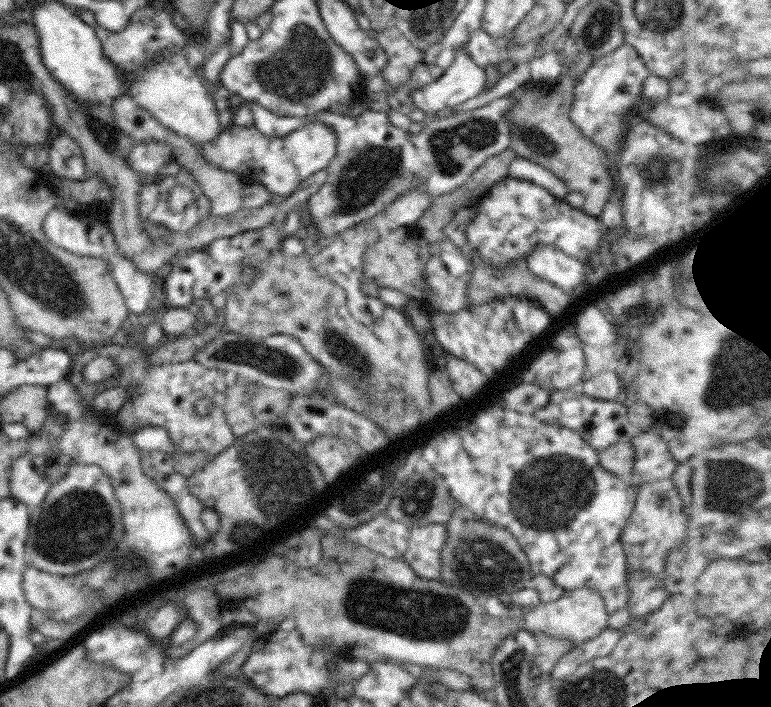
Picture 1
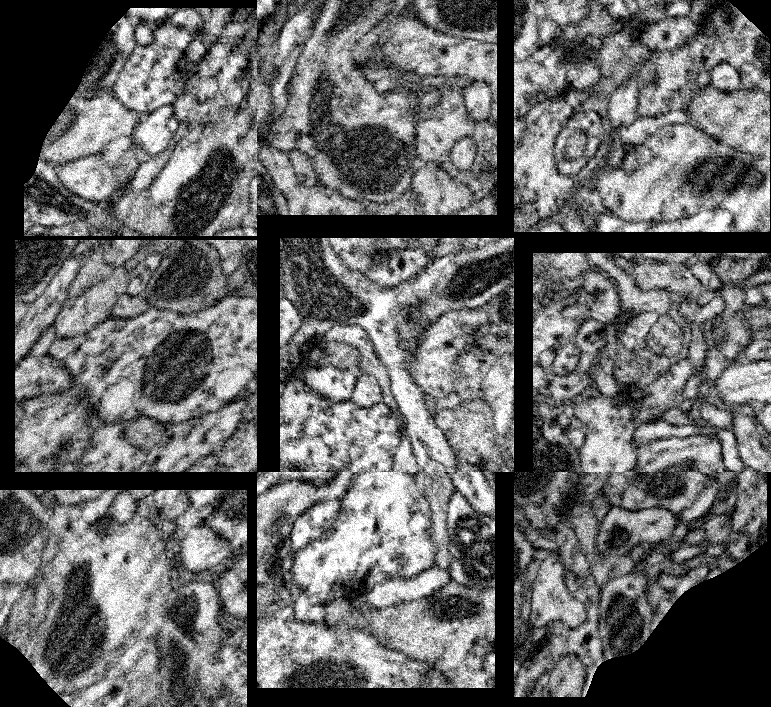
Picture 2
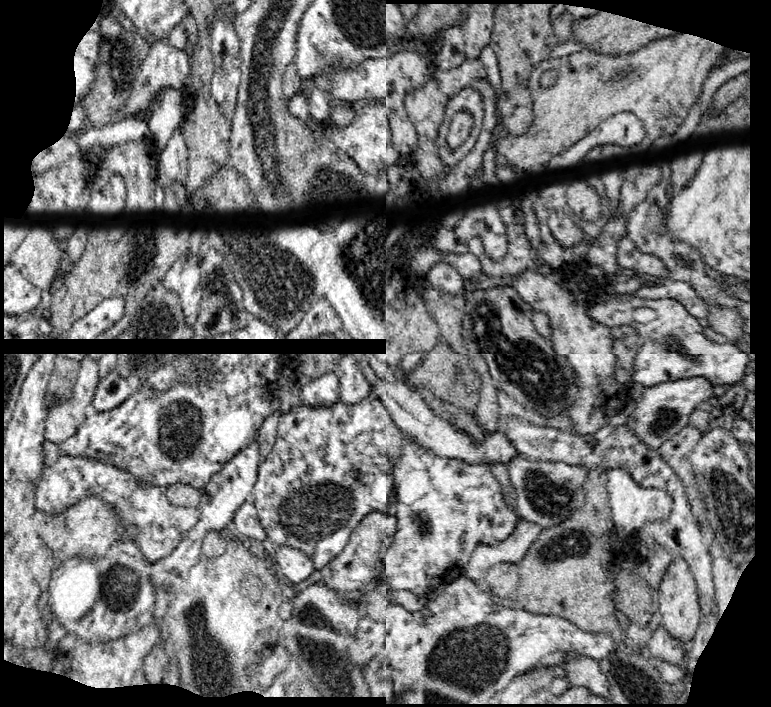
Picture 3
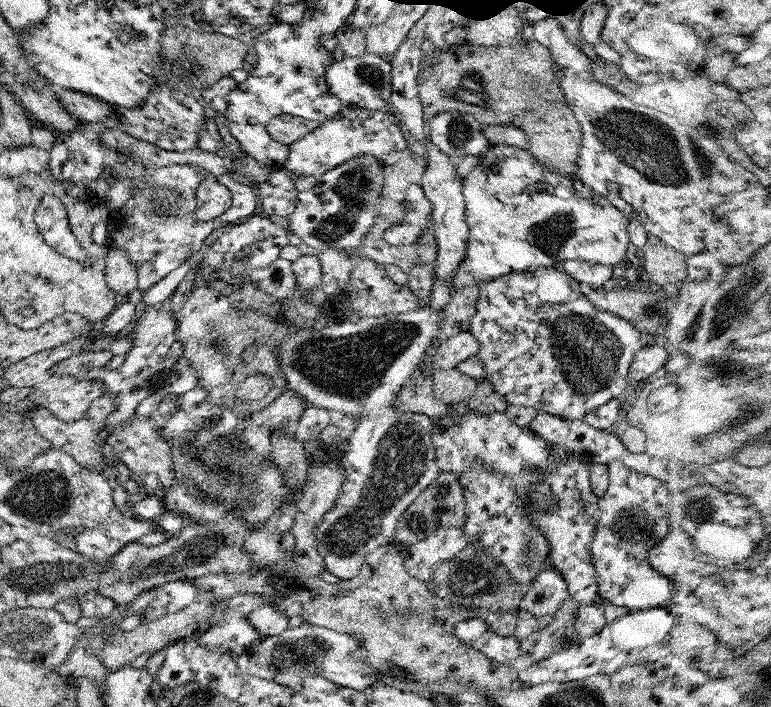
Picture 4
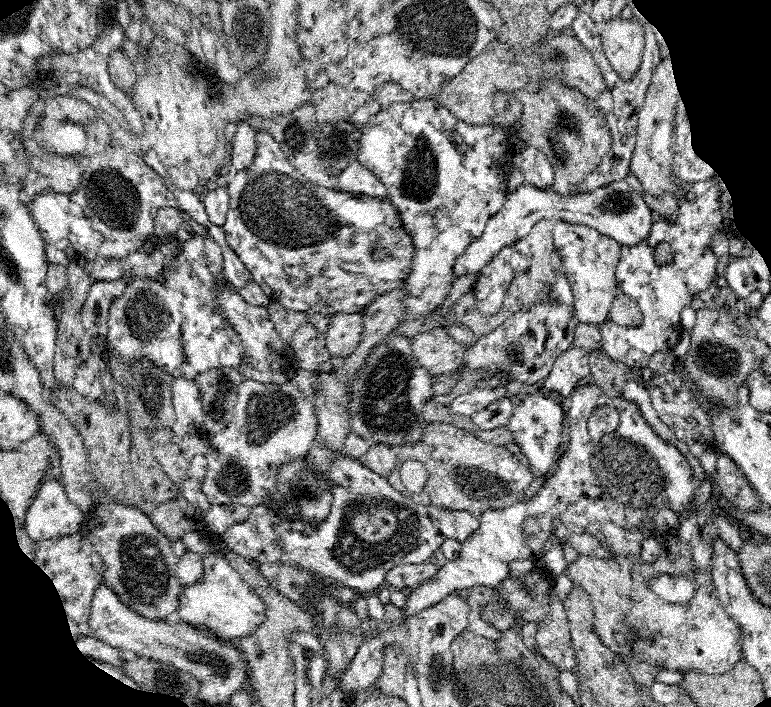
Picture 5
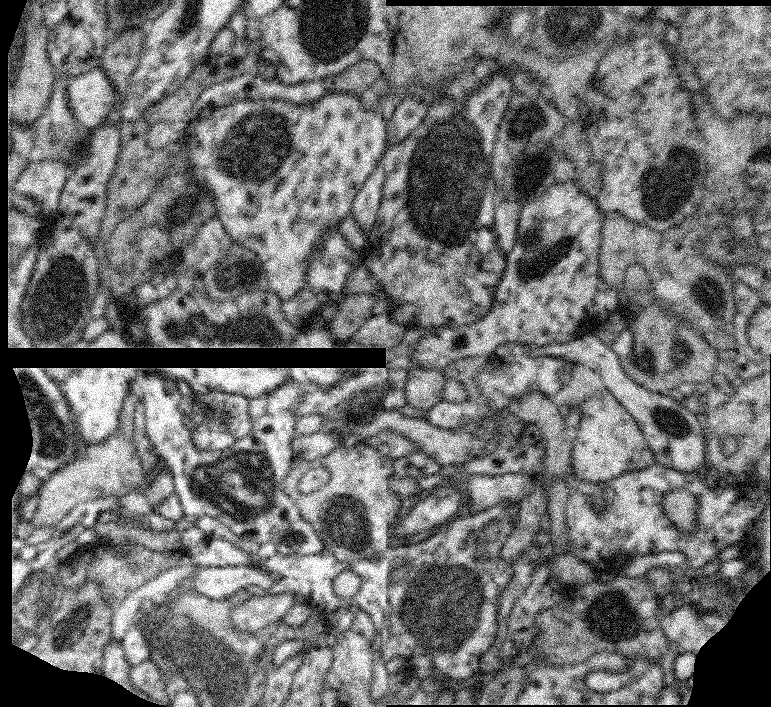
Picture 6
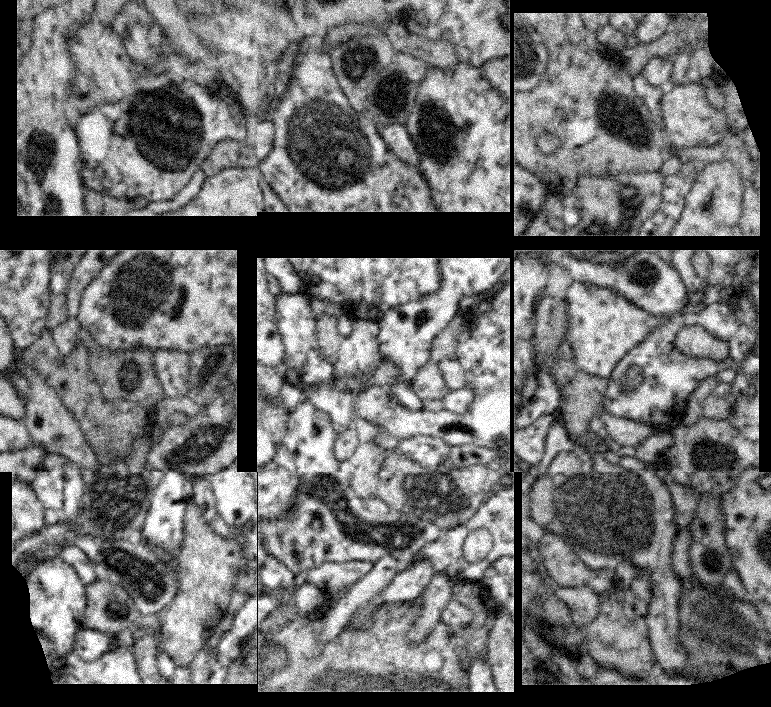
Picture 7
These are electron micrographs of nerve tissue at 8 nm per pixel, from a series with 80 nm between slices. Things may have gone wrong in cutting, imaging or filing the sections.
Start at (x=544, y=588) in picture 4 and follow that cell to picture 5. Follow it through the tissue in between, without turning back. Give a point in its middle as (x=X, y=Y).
(x=95, y=321)

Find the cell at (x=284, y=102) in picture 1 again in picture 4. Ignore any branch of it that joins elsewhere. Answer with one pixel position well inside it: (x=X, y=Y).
(x=289, y=83)

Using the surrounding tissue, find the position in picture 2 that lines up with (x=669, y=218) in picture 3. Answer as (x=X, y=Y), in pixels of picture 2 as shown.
(x=740, y=376)

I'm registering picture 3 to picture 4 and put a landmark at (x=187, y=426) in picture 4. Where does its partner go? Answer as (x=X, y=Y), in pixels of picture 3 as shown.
(x=379, y=175)

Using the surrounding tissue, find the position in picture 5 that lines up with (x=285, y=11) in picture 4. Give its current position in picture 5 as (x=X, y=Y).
(x=722, y=248)

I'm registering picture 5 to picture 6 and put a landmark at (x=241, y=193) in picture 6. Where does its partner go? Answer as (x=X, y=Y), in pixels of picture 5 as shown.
(x=169, y=349)

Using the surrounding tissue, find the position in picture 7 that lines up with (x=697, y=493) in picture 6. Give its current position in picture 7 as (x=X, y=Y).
(x=699, y=321)

